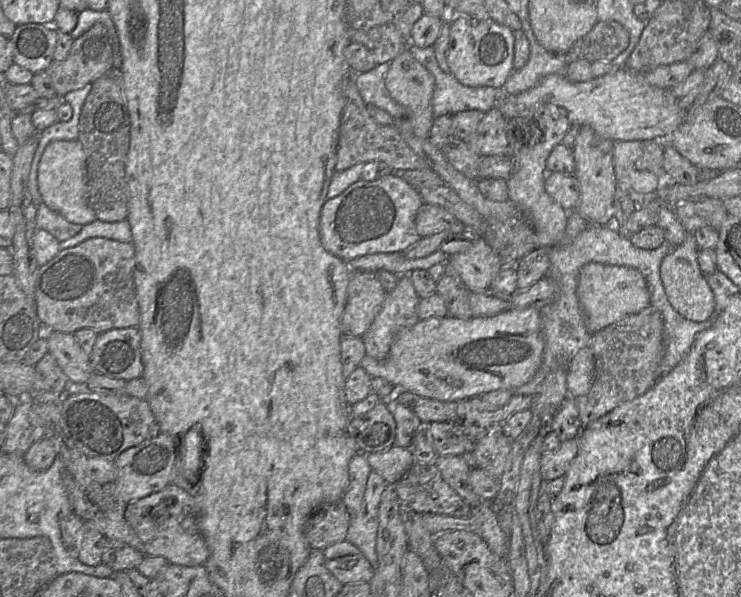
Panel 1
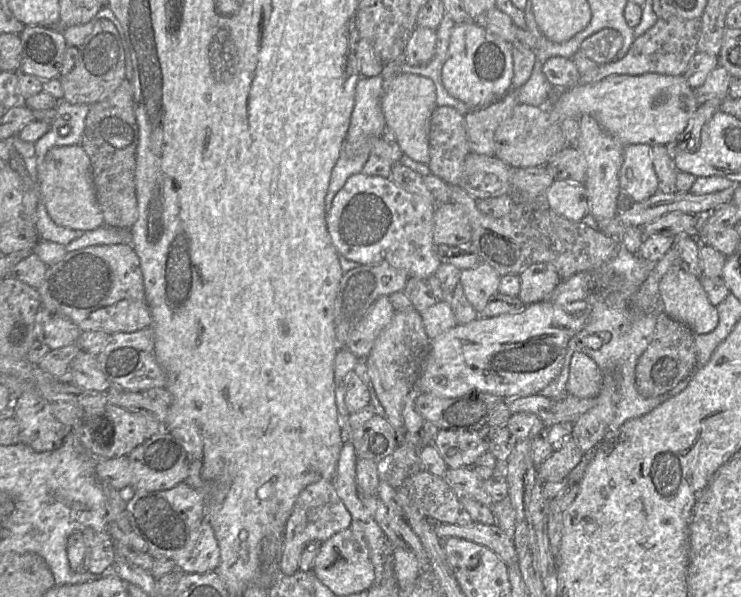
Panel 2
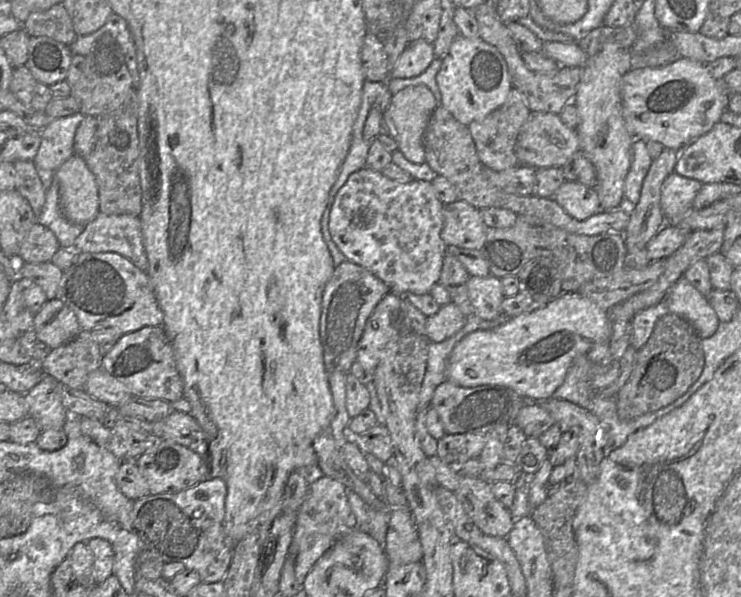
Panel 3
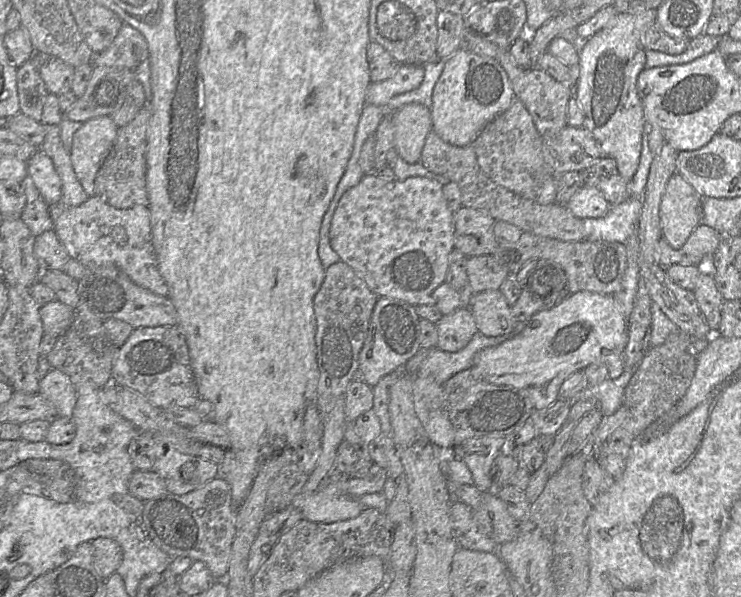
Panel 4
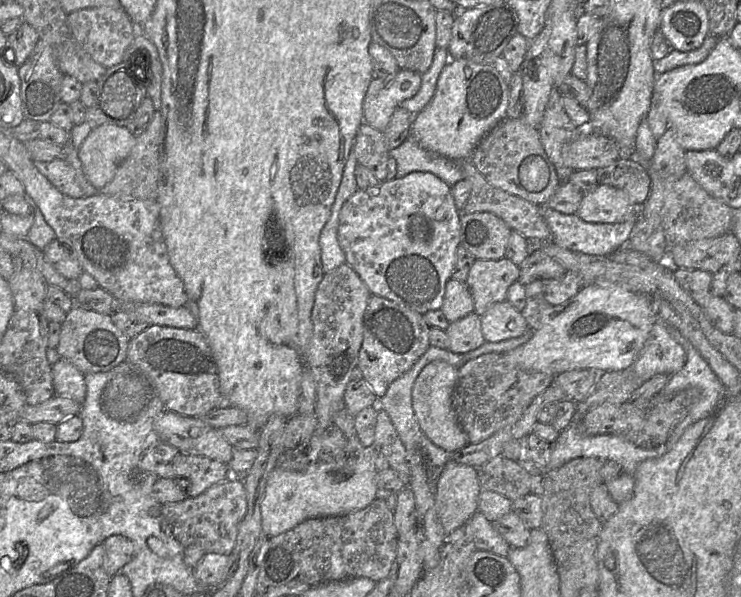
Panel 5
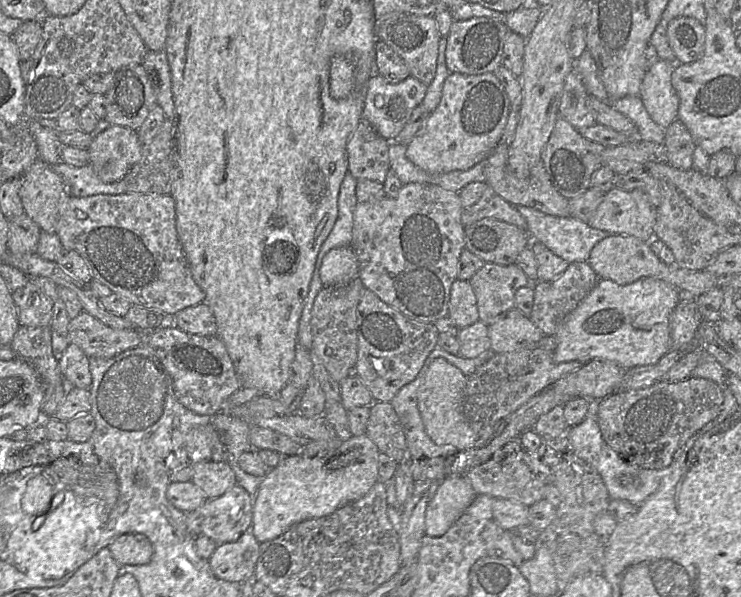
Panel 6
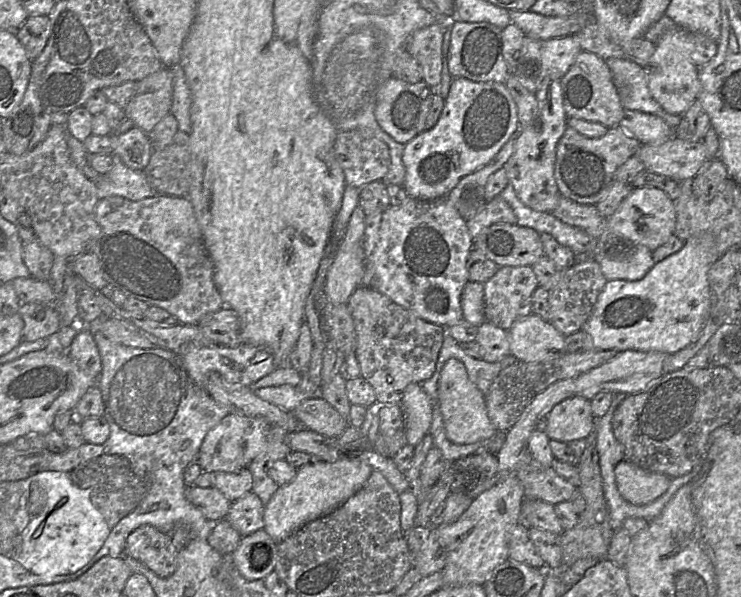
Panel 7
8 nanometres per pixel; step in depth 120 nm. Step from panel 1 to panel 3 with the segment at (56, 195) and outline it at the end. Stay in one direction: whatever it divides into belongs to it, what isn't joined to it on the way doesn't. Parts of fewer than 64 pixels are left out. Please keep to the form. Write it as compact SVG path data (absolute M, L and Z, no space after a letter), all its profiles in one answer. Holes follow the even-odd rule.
M73 154L54 173L59 184L63 216L72 223L86 225L99 214L98 187L83 157Z

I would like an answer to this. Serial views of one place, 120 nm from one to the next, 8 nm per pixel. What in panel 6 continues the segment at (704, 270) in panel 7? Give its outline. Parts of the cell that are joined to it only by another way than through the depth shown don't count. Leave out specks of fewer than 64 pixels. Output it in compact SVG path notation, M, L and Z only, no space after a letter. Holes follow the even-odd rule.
M642 278L628 285L599 279L592 291L558 326L555 334L557 348L553 359L557 363L579 361L584 364L593 360L605 360L627 370L655 364L672 350L670 316L680 301L681 292L656 278Z

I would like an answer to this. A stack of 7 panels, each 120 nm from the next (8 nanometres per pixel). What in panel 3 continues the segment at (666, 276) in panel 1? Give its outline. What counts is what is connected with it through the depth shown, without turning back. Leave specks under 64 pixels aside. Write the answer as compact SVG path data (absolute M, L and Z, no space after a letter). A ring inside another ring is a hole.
M684 276L668 289L664 300L669 313L686 319L701 339L708 338L716 332L720 323L716 312L708 299Z

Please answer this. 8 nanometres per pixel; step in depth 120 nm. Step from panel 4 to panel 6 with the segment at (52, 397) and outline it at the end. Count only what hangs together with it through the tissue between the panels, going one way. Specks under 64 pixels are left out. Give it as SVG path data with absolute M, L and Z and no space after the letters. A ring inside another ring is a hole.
M70 343L58 363L60 372L69 388L90 389L92 377L89 357L77 345Z

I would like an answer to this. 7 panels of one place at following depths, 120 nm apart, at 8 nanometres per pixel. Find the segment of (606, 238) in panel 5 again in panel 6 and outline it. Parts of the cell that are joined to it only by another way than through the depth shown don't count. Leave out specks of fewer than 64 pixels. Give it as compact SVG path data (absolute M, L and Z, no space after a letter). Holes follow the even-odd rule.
M515 206L527 222L526 233L532 241L545 245L553 254L567 263L587 262L594 246L610 233L591 228L588 224L573 217L557 217L544 214L538 210L525 206Z

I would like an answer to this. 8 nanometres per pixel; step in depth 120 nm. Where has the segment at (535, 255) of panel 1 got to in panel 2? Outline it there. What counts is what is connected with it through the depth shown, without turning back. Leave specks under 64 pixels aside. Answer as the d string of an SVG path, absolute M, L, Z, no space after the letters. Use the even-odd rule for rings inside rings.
M548 262L533 263L520 274L518 297L525 304L548 300L561 281L555 266Z

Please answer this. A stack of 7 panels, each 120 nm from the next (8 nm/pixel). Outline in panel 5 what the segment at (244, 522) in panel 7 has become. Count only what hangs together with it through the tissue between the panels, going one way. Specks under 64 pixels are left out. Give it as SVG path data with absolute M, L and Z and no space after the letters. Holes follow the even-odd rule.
M223 480L206 489L196 497L179 502L162 504L161 525L184 548L199 545L205 553L230 555L238 533L238 526L247 511L247 494L244 480Z

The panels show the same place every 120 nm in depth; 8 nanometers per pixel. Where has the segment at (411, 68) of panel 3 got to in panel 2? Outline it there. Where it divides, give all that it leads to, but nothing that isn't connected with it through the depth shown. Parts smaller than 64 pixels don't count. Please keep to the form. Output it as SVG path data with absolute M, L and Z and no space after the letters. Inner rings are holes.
M416 26L410 34L402 61L410 66L427 64L435 55L436 30Z

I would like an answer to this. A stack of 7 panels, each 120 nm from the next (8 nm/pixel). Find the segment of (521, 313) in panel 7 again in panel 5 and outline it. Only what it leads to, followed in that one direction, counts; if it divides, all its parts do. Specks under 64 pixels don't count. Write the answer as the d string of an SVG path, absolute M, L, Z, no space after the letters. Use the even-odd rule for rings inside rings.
M507 257L475 260L466 284L474 300L477 315L484 314L493 303L507 300L509 286L518 281L519 267Z

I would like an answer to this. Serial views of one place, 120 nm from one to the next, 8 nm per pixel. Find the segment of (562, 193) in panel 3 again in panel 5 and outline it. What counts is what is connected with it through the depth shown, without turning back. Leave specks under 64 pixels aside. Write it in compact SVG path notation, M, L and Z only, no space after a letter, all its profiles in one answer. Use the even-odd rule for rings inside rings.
M599 184L594 190L585 192L577 210L577 215L590 223L621 223L637 219L638 207L632 204L626 192L605 184Z

